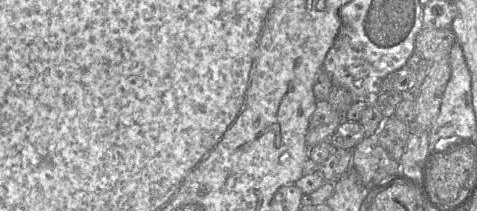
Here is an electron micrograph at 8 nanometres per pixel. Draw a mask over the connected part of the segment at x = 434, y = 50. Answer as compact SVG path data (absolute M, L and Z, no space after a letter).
M423 27L415 39L414 52L431 63L448 57L455 42L456 36L450 27Z

